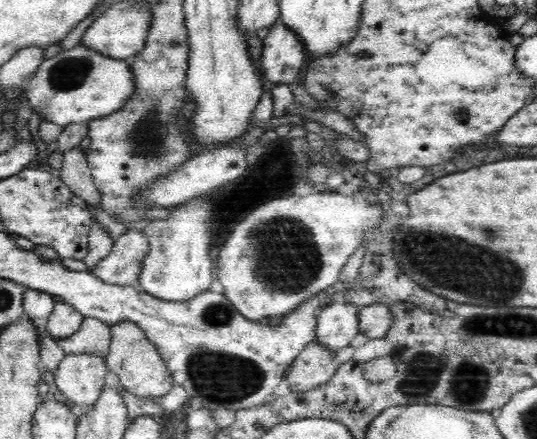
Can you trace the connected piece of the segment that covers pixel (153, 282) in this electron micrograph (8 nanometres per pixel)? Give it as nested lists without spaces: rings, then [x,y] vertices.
[[[190,198],[182,202],[182,206],[172,214],[170,220],[152,220],[152,224],[144,228],[148,252],[144,260],[141,260],[137,274],[137,282],[142,291],[159,297],[160,300],[184,301],[209,290],[212,284],[210,269],[214,266],[214,258],[208,256],[208,222],[212,220],[212,204],[208,200],[210,198]]]

